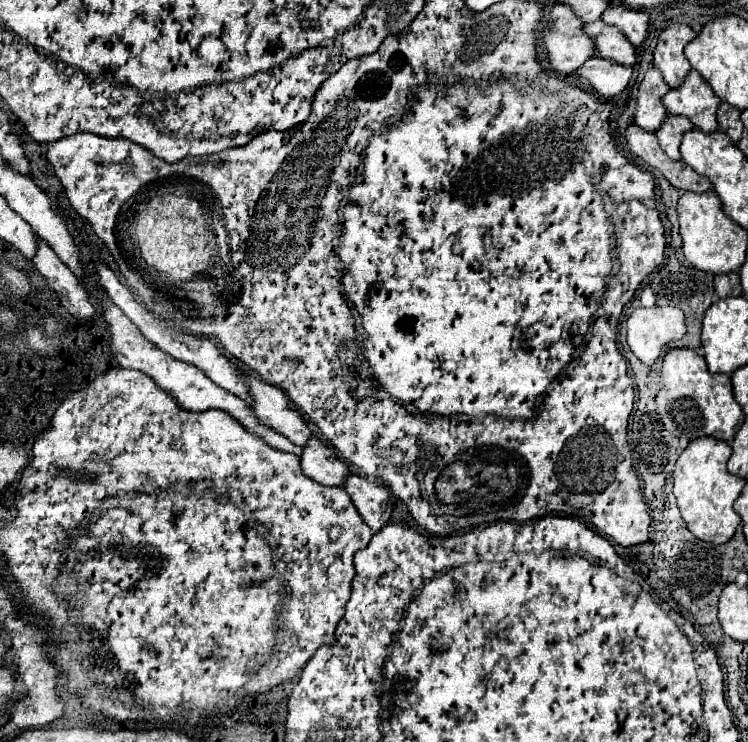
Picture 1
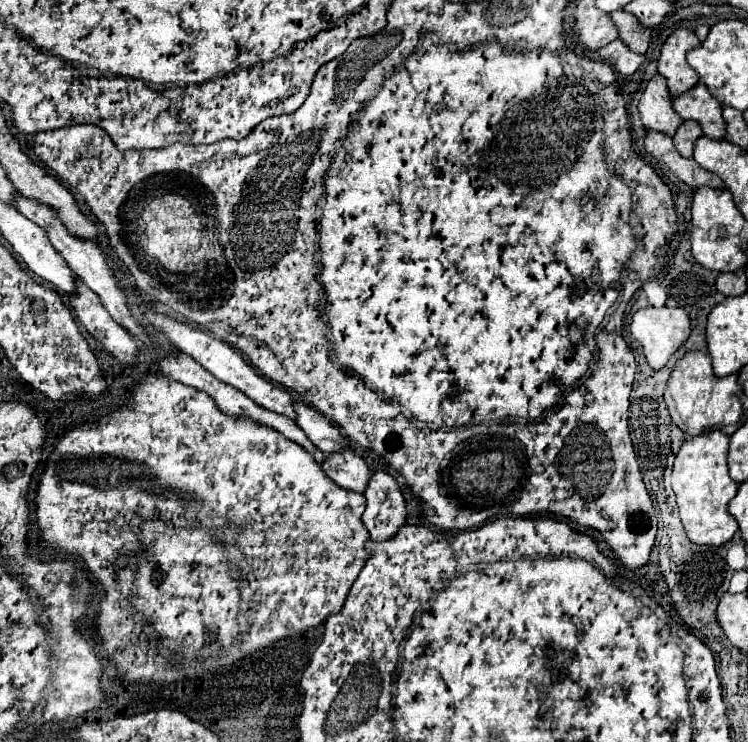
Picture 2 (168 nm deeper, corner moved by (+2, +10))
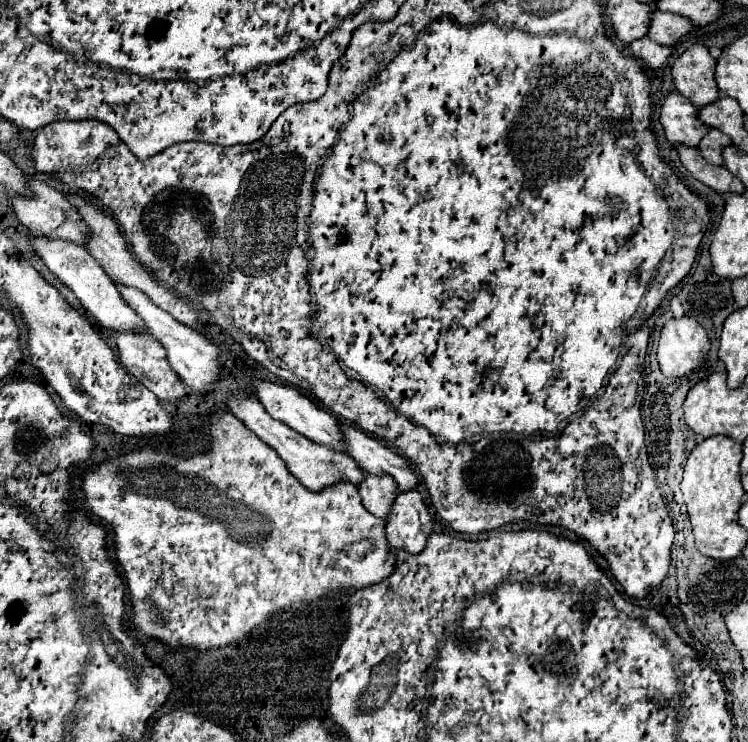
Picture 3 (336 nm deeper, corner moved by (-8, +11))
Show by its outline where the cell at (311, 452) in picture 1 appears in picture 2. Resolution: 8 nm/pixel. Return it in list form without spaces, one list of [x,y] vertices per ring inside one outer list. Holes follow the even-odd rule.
[[[350,450],[328,456],[322,468],[338,486],[358,492],[358,494],[364,494],[364,490],[368,488],[370,476],[372,476],[366,462]]]

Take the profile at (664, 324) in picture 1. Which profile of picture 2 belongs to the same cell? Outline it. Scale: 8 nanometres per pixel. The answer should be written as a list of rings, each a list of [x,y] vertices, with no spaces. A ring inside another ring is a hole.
[[[642,308],[634,314],[632,336],[642,344],[644,356],[654,370],[666,366],[670,356],[688,340],[690,320],[682,308]]]

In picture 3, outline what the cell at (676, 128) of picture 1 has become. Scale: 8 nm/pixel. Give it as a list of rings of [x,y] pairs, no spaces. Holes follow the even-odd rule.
[[[710,129],[696,149],[700,151],[700,155],[702,155],[708,163],[722,165],[722,157],[720,157],[722,147],[726,147],[726,145],[730,145],[730,143],[732,143],[732,141],[730,141],[728,135],[720,133],[718,129]]]

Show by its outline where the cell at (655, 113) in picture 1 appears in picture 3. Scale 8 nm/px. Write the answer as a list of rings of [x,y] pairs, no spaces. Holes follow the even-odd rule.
[[[672,89],[662,103],[660,123],[666,131],[666,139],[674,145],[696,147],[708,131],[708,127],[696,119],[696,107],[676,89]]]

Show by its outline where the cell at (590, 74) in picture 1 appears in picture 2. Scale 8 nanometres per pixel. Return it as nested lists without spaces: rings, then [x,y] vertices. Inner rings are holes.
[[[614,40],[606,44],[602,50],[596,52],[596,58],[610,62],[612,68],[622,76],[632,76],[646,60],[644,54],[632,52],[622,40]]]

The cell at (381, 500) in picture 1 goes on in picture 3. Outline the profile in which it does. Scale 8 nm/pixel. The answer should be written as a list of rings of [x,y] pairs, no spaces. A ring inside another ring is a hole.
[[[398,491],[386,519],[386,539],[390,547],[420,553],[426,547],[426,537],[432,533],[432,517],[420,493]]]

